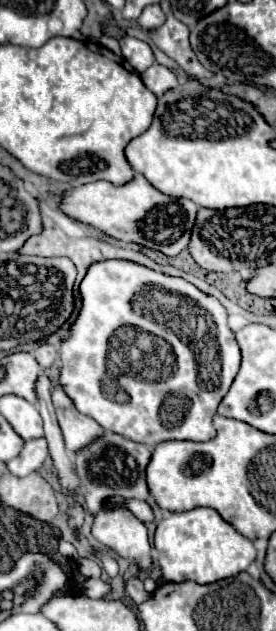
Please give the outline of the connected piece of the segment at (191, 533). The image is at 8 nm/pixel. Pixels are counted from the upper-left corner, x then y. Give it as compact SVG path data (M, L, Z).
M213 508L175 512L161 520L155 530L155 550L159 556L159 568L167 582L193 580L197 584L211 584L247 570L247 566L255 560L253 542L241 536Z

